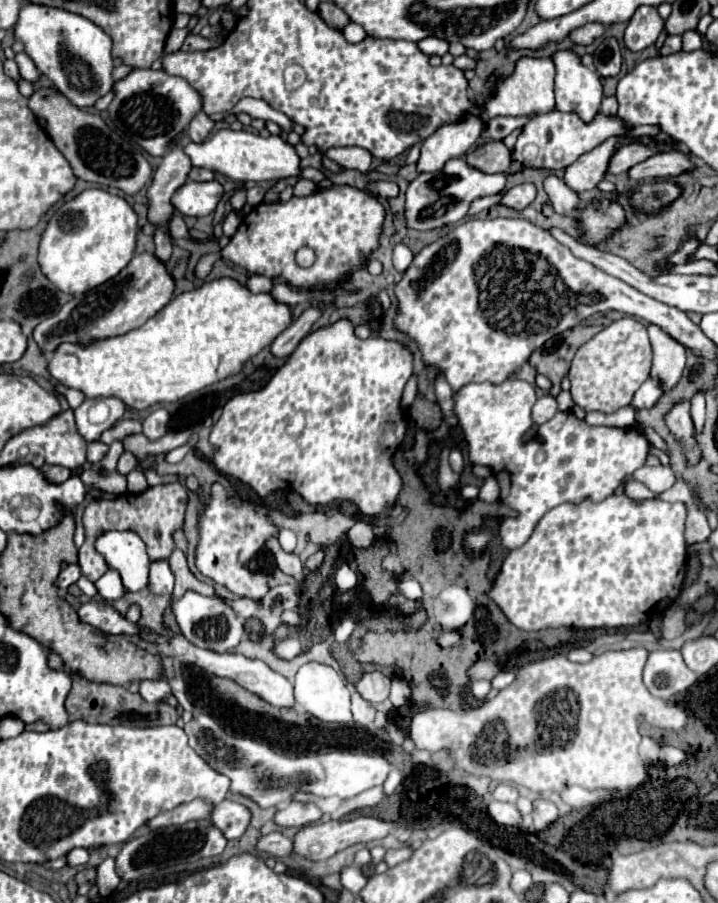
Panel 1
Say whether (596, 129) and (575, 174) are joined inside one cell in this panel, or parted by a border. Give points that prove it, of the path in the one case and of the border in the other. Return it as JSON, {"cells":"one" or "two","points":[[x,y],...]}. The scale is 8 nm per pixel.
{"cells":"two","points":[[565,169],[568,165],[572,165],[578,157],[584,155],[584,153],[592,151],[592,149],[601,145],[604,141],[615,137]]}

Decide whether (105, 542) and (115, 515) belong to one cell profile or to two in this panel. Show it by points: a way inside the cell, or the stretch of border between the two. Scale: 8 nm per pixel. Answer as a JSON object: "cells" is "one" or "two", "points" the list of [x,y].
{"cells":"two","points":[[109,569],[103,557],[99,556],[98,552],[95,552],[94,547],[95,536],[103,530],[134,530],[146,542],[151,562]]}

